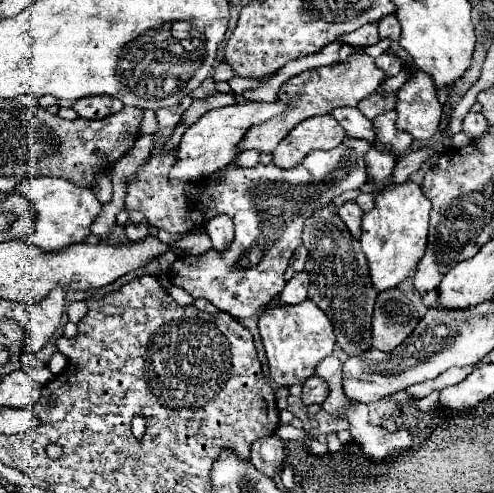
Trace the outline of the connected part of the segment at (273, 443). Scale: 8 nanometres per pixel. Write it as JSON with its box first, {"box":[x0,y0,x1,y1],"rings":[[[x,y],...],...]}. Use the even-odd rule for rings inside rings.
{"box":[250,435,286,477],"rings":[[[270,435],[270,437],[262,437],[262,439],[254,441],[250,461],[256,465],[256,469],[260,469],[262,473],[272,477],[274,471],[278,467],[282,467],[284,453],[286,453],[286,449],[282,447],[282,441],[276,435]]]}

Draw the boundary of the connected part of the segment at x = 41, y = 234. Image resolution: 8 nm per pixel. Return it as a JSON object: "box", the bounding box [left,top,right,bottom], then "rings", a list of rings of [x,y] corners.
{"box":[12,177,102,253],"rings":[[[58,177],[28,179],[20,185],[16,185],[12,193],[24,195],[32,203],[32,207],[36,209],[36,217],[34,217],[36,233],[28,235],[26,241],[34,243],[36,247],[40,247],[46,253],[62,251],[70,245],[76,245],[76,243],[84,241],[90,235],[90,225],[92,225],[94,217],[102,209],[102,203],[96,199],[92,189],[78,187],[78,185],[74,185],[70,181],[62,181]]]}

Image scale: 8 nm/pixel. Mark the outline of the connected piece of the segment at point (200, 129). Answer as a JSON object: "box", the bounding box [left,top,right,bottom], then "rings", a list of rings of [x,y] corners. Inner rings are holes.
{"box":[170,103,282,181],"rings":[[[236,103],[222,109],[212,109],[210,113],[204,113],[192,127],[186,129],[182,135],[182,143],[176,149],[176,163],[172,165],[170,179],[180,181],[204,181],[210,173],[226,167],[236,155],[238,155],[238,143],[242,141],[244,133],[252,125],[260,125],[274,115],[282,113],[282,103]]]}

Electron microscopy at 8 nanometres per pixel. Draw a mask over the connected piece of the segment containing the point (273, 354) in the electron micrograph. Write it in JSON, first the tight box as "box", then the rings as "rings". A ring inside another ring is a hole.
{"box":[258,299,336,387],"rings":[[[304,299],[296,305],[282,305],[280,301],[276,305],[268,305],[258,319],[258,331],[266,349],[270,379],[280,387],[304,383],[310,375],[314,375],[318,361],[332,355],[336,343],[330,319],[312,299]]]}

